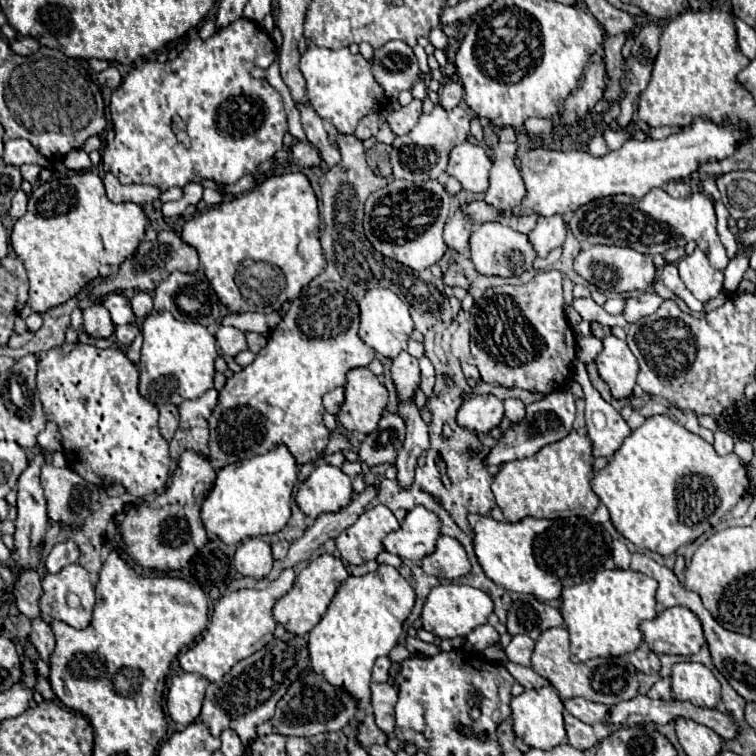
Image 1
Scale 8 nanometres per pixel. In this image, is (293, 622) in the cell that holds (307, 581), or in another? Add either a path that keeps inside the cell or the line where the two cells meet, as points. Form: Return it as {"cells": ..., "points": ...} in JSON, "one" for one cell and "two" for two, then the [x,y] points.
{"cells":"one","points":[[299,605]]}

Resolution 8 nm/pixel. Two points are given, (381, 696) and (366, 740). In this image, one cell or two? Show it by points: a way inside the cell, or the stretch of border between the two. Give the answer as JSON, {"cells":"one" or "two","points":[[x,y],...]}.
{"cells":"two","points":[[369,709],[374,713],[376,726],[378,726],[380,730],[383,730],[385,733],[387,733]]}

